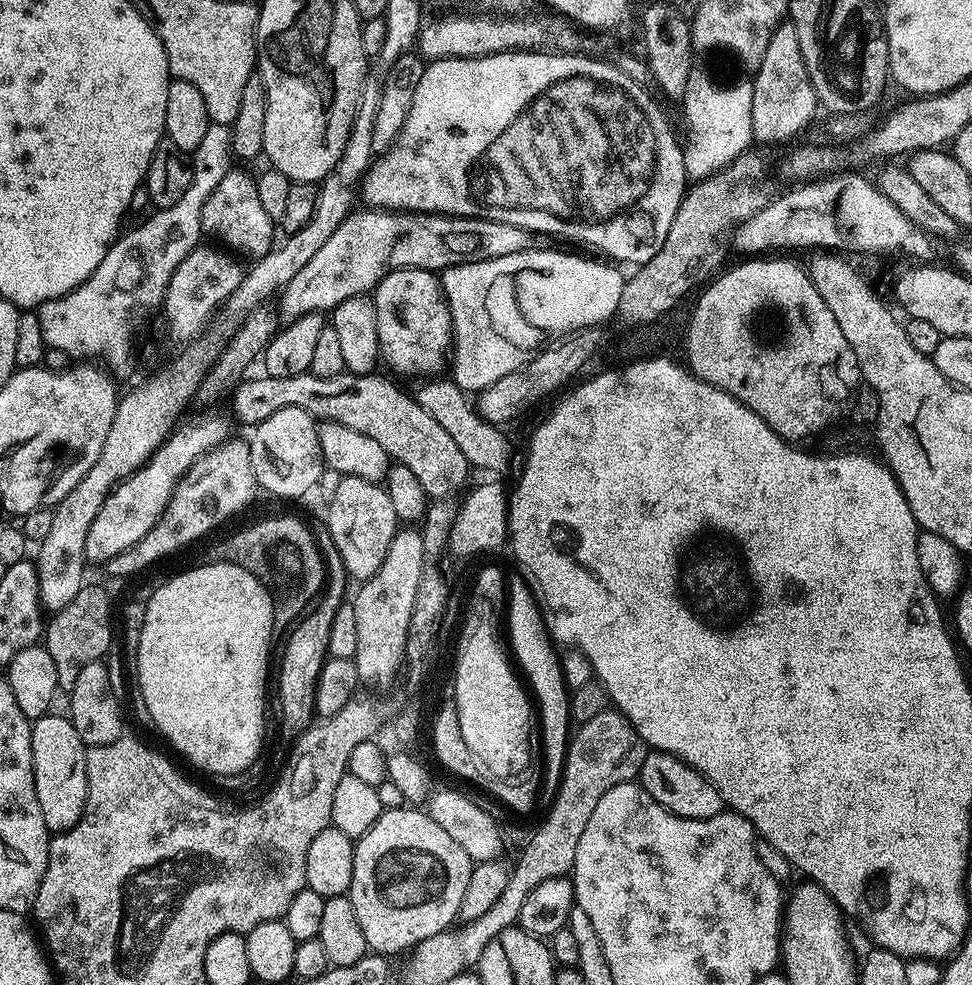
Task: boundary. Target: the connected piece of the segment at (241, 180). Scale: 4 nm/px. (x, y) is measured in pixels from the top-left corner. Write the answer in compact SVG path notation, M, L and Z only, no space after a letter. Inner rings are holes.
M229 170L222 178L222 182L214 186L214 194L206 198L200 211L200 231L205 237L213 236L214 239L221 240L216 242L223 245L225 249L241 257L252 256L253 261L258 261L274 247L272 241L274 221L270 218L270 214L266 214L266 209L258 199L256 176L253 173L236 171Z

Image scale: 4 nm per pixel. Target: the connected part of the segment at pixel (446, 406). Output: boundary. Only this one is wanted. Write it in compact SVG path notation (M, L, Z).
M436 378L433 380L425 381L425 384L419 391L416 392L416 397L419 404L424 410L440 426L442 430L445 430L446 434L450 436L455 443L457 443L458 450L462 452L462 456L466 458L469 467L475 468L478 467L482 470L488 470L490 474L496 474L492 472L504 472L507 470L510 464L510 446L501 433L503 432L497 425L489 423L488 420L481 418L479 411L468 402L469 397L467 393L464 393L460 387L457 386L455 381L445 378L445 380L440 380L441 378Z

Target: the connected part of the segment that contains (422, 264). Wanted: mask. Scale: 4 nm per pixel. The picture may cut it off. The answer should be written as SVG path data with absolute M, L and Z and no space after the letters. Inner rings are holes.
M353 210L348 213L347 218L342 222L342 226L338 226L338 230L334 230L334 235L325 242L321 248L316 251L314 258L310 258L310 262L306 262L306 266L302 266L302 270L298 270L298 274L294 274L294 278L290 278L290 282L286 282L286 286L278 293L278 301L280 300L280 316L278 312L278 320L281 325L294 322L298 318L302 318L306 314L331 313L333 308L338 306L338 302L346 302L346 298L354 298L355 296L369 295L382 282L384 276L397 272L400 268L417 268L418 270L426 270L427 272L443 273L446 268L453 268L459 264L469 264L470 262L486 262L494 258L506 258L506 254L518 254L526 252L530 248L537 247L538 240L532 232L510 222L498 222L497 220L487 220L486 218L478 218L477 216L441 216L435 212L393 212L391 210L364 210L368 212L359 212Z

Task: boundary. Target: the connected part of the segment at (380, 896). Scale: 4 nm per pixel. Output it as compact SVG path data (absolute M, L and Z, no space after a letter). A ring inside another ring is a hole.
M416 806L381 811L378 822L374 822L367 834L355 841L354 847L354 874L346 895L352 901L362 934L366 934L366 942L373 953L404 954L422 942L422 938L447 932L453 927L452 919L455 921L459 917L474 862L466 850L462 850L462 846L458 846L458 842L454 842L454 838L450 838L450 834L446 834L446 830L432 820L427 811Z

